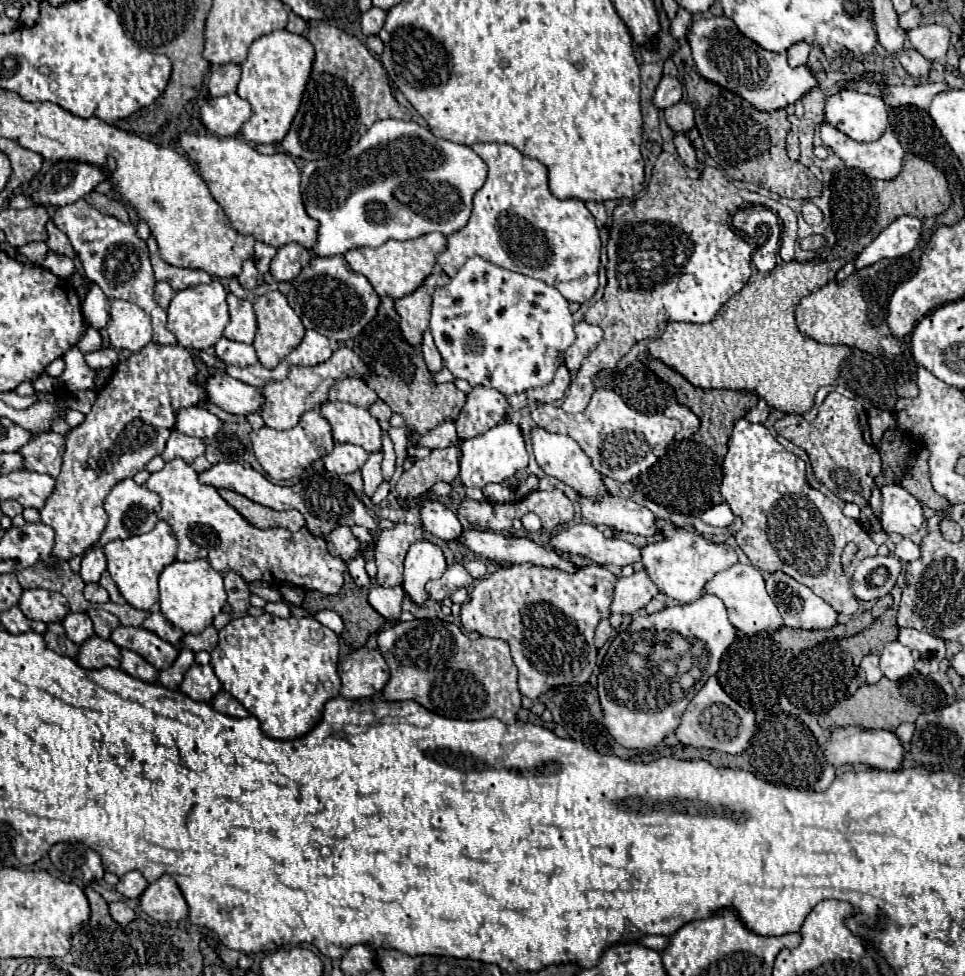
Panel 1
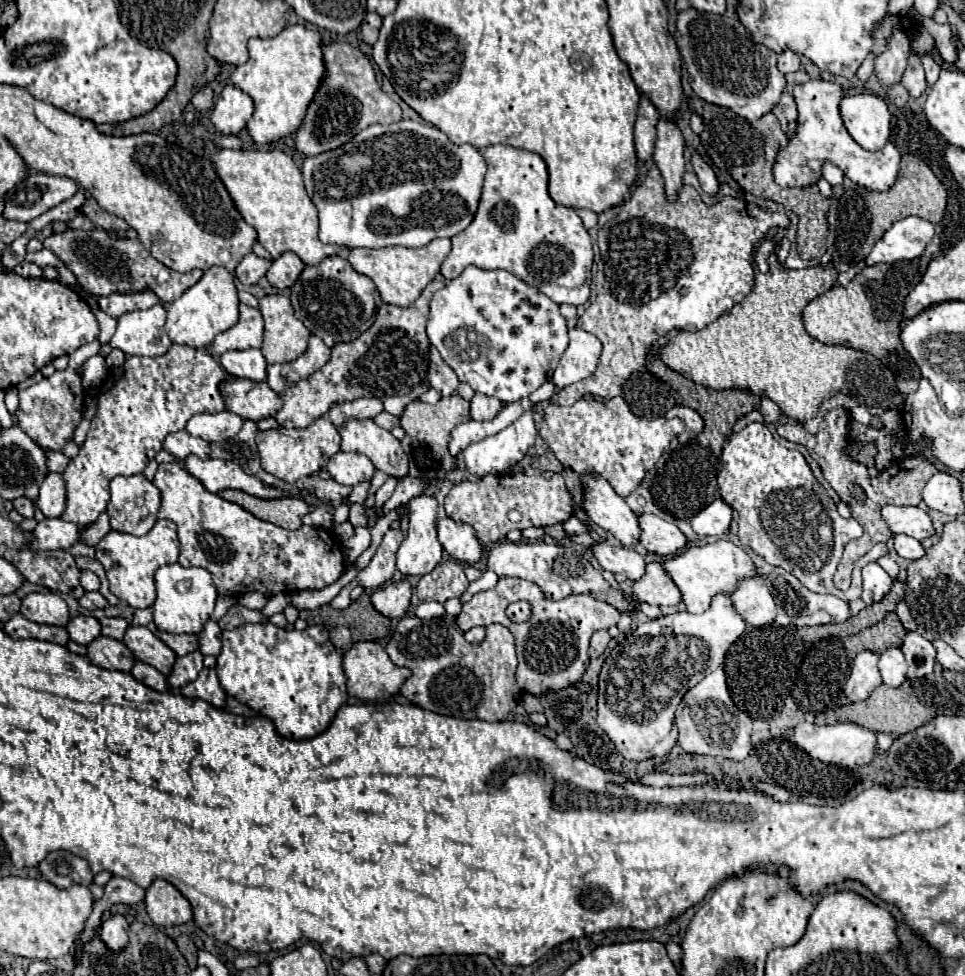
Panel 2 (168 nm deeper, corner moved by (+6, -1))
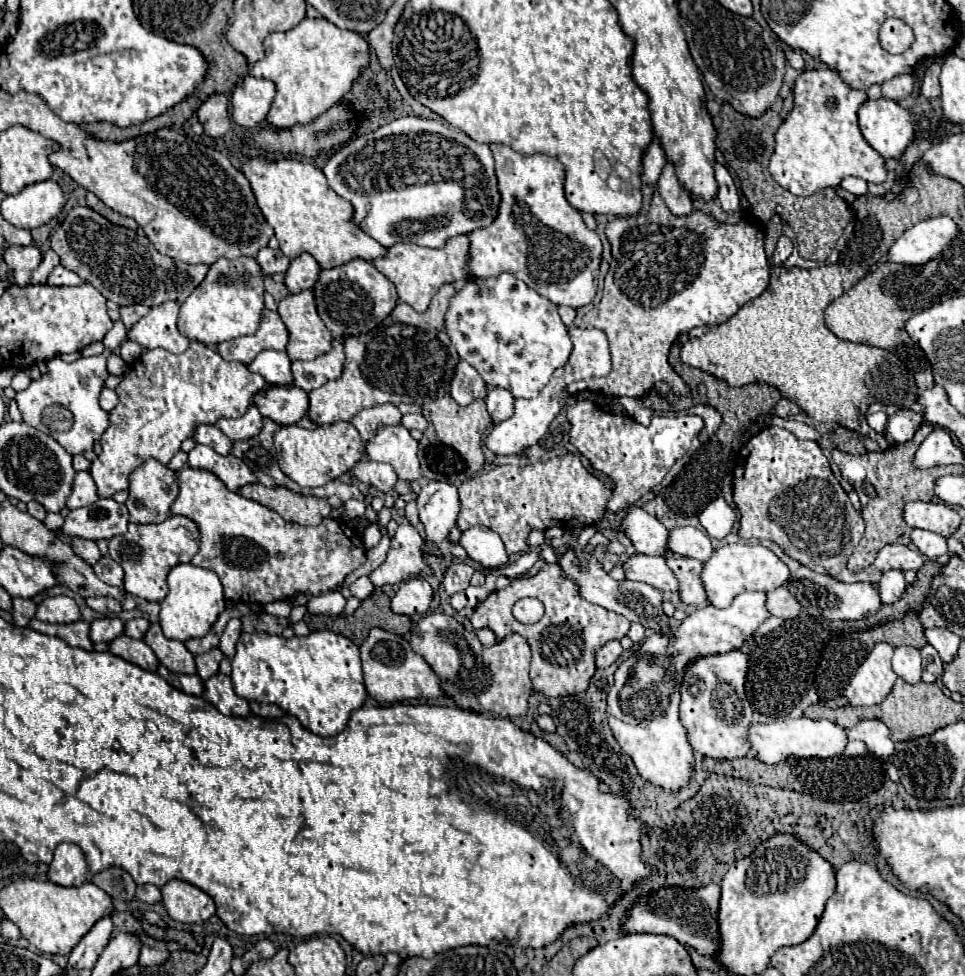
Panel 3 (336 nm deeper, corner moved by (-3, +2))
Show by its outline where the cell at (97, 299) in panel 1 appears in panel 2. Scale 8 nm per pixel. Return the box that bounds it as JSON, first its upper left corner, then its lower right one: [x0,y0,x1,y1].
[92,308,116,344]

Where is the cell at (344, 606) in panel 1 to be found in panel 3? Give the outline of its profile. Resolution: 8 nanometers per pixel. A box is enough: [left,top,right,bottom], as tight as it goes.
[325,591,411,645]

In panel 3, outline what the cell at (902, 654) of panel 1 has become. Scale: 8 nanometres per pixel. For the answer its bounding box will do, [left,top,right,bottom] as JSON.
[893,647,921,683]

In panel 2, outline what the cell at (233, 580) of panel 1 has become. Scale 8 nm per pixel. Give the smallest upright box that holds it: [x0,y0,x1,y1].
[218,604,268,630]

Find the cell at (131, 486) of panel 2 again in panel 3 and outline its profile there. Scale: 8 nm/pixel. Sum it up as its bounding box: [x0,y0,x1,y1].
[125,461,179,523]

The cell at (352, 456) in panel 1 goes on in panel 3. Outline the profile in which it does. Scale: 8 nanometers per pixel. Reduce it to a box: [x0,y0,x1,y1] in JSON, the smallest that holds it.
[349,459,397,493]

